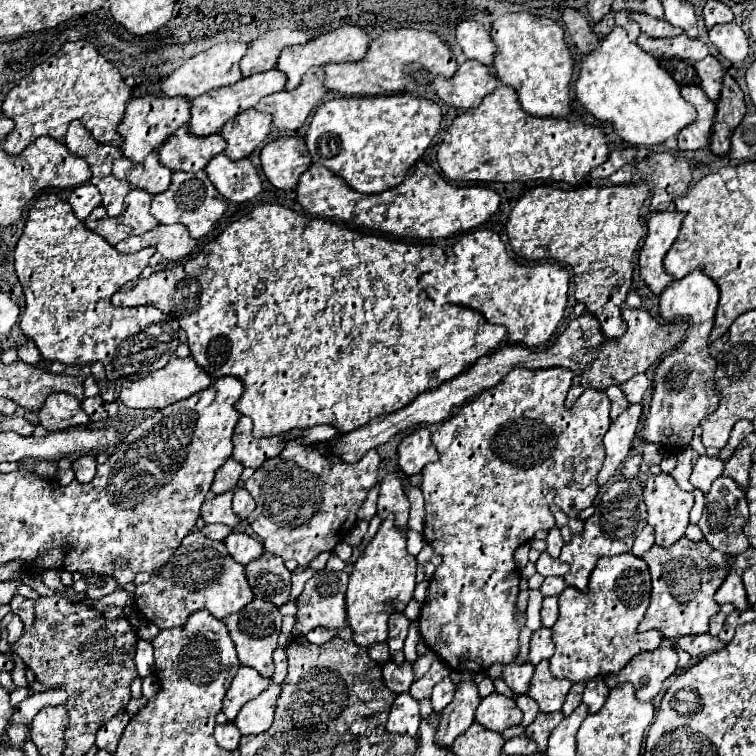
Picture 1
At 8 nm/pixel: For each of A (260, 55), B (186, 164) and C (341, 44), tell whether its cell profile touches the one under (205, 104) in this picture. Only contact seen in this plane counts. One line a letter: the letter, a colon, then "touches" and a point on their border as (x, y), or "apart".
A: touches (259, 72)
B: touches (200, 136)
C: touches (285, 76)

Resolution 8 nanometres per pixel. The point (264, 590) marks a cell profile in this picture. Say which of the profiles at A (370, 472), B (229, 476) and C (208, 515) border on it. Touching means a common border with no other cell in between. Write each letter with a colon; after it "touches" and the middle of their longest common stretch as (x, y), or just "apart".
A: touches (275, 555)
B: apart
C: apart

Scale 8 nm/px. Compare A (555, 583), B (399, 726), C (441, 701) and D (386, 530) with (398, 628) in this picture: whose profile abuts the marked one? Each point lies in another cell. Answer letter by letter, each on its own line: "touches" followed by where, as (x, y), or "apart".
A: apart
B: apart
C: apart
D: touches (387, 622)

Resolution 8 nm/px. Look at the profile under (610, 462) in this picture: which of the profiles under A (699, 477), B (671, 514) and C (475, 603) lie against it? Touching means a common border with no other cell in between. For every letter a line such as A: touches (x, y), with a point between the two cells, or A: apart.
A: apart
B: apart
C: touches (604, 453)

